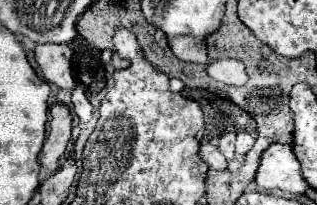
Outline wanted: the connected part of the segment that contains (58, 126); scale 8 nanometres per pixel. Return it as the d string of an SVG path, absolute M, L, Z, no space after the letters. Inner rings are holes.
M54 104L50 120L50 132L46 136L46 142L40 152L40 164L46 168L46 174L54 174L60 166L60 158L66 152L66 146L70 142L70 128L72 128L72 114L64 104Z

